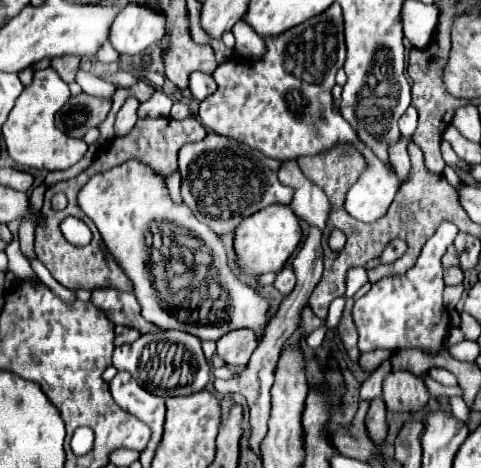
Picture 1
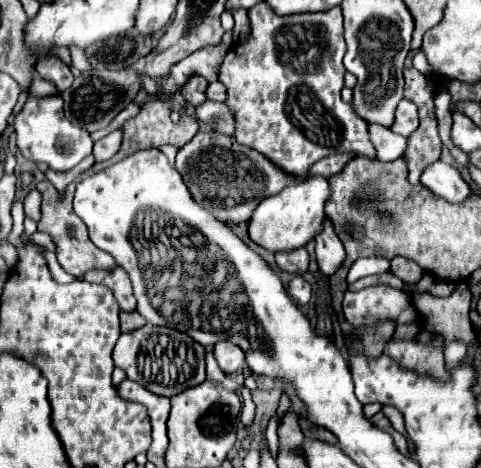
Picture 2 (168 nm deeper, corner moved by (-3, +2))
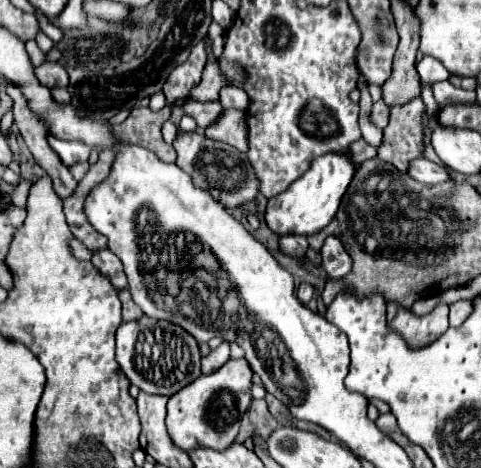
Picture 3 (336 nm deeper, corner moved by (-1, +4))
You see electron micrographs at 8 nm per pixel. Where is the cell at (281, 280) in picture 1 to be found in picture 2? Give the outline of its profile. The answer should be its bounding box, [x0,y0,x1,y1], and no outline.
[288,276,312,304]

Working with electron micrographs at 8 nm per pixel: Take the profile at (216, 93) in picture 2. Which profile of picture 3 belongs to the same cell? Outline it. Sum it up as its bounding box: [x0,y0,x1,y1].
[220,86,250,112]

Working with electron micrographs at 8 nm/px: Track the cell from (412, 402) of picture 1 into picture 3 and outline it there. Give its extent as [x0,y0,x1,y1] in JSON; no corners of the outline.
[388,302,448,348]

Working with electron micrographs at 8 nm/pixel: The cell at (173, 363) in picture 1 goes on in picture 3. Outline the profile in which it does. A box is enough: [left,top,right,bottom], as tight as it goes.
[116,316,200,396]

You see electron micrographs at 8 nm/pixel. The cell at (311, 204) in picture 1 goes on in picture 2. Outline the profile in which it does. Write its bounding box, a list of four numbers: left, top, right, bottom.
[316,218,344,276]

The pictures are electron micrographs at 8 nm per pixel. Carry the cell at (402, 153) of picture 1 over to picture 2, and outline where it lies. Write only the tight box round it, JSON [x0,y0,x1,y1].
[370,124,408,162]

